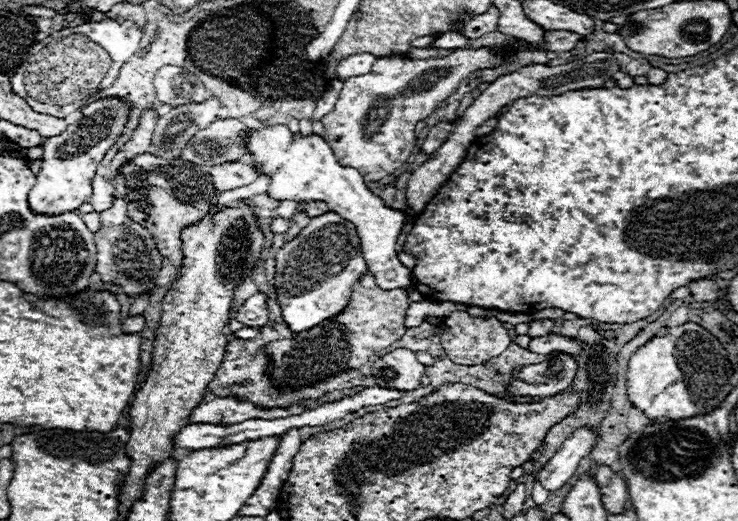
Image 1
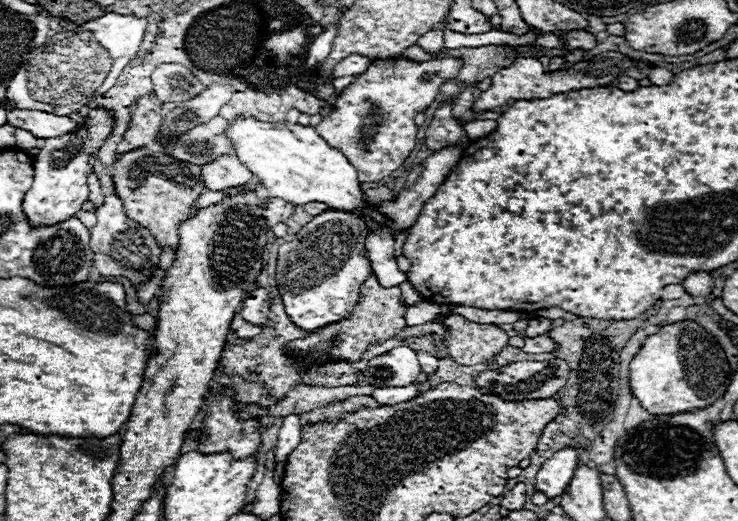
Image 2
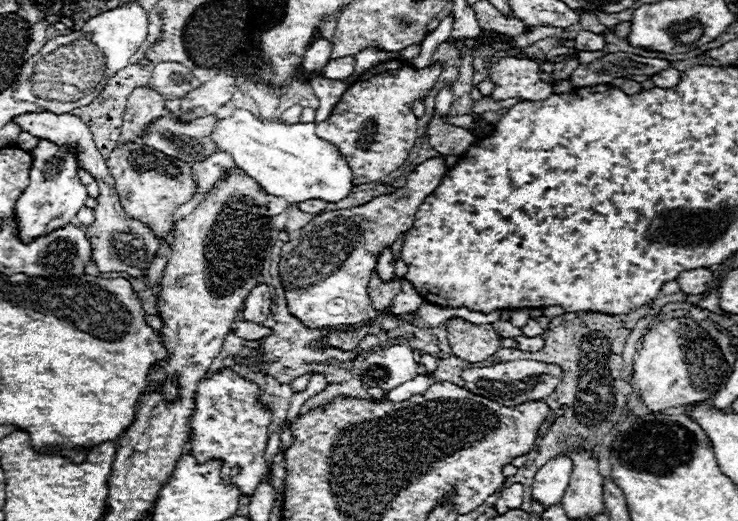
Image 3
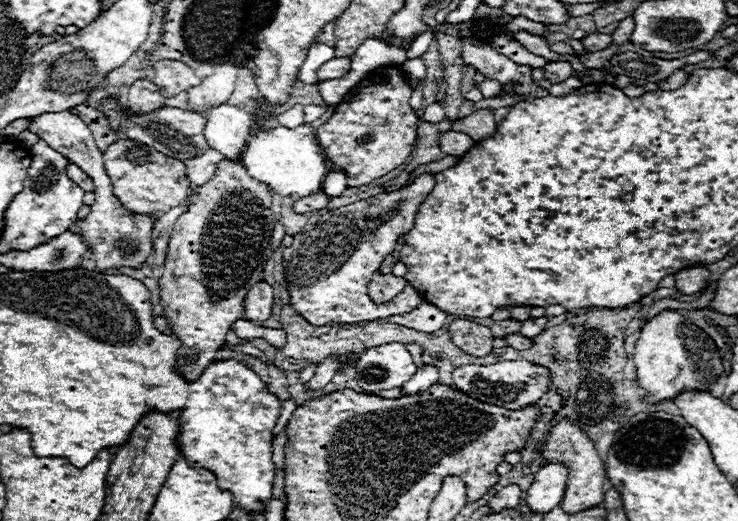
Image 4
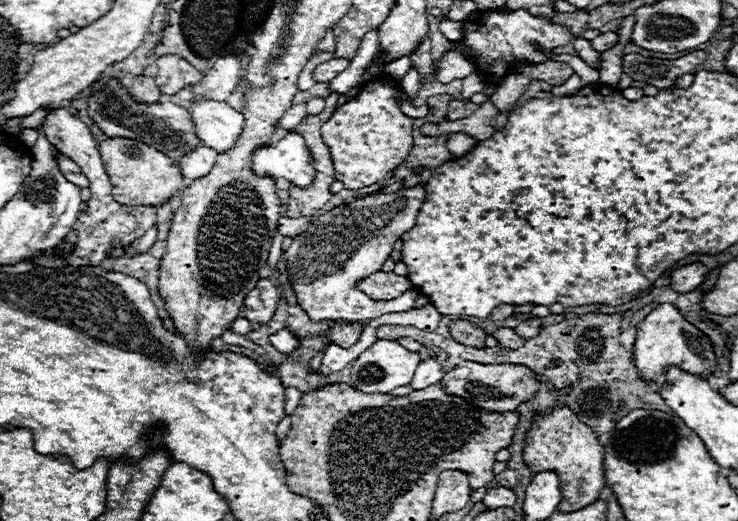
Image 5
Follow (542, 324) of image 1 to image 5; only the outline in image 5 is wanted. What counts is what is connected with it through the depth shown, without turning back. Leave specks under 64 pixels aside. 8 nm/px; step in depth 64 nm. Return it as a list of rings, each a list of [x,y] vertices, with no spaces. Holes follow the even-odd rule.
[[[530,318],[530,320],[524,320],[522,324],[518,324],[514,328],[514,332],[522,338],[532,338],[532,336],[536,336],[536,332],[540,332],[540,326],[542,326],[540,318]]]

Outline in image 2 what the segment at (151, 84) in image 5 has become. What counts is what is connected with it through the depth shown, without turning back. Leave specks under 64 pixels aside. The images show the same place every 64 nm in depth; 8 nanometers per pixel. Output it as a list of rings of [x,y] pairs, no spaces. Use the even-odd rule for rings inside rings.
[[[154,94],[138,98],[136,106],[132,108],[132,118],[130,118],[128,130],[124,132],[124,140],[118,144],[116,154],[128,152],[132,148],[148,146],[150,142],[154,142],[154,136],[162,122],[160,108],[162,108],[162,102]]]

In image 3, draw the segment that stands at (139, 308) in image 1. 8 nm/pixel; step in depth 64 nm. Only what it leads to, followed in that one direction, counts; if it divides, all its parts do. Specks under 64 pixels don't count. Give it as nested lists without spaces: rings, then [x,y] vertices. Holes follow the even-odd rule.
[[[161,242],[159,249],[155,258],[151,261],[148,266],[148,270],[146,271],[146,276],[148,279],[148,286],[154,287],[158,285],[162,272],[167,264],[167,259],[164,258],[164,251],[168,248],[169,244],[167,242]]]

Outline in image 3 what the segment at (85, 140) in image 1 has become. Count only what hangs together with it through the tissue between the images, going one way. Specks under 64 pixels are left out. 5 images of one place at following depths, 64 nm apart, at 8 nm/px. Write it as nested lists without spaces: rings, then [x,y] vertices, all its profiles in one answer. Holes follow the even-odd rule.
[[[40,140],[34,150],[30,150],[32,168],[28,188],[20,194],[14,206],[14,218],[18,224],[18,236],[24,244],[48,236],[50,232],[64,228],[76,218],[76,212],[84,206],[88,196],[84,184],[80,184],[76,176],[76,156],[68,148],[60,148],[48,140]]]

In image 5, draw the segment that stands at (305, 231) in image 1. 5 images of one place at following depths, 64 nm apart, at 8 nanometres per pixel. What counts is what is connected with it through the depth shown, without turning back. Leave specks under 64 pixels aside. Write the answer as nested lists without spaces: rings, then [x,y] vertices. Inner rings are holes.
[[[416,186],[398,194],[372,194],[350,204],[342,204],[308,224],[304,234],[298,234],[284,254],[286,272],[296,292],[298,304],[312,320],[374,320],[382,314],[406,312],[414,308],[416,290],[402,296],[376,302],[356,288],[356,280],[370,276],[382,266],[392,252],[394,242],[416,224],[424,188]]]

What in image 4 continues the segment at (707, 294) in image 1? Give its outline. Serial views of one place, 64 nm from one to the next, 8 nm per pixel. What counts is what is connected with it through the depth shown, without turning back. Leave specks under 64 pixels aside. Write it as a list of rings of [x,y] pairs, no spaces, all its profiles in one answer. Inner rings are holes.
[[[702,266],[684,268],[674,274],[674,280],[676,280],[676,290],[680,294],[696,294],[706,288],[706,284],[710,280],[710,272]]]

